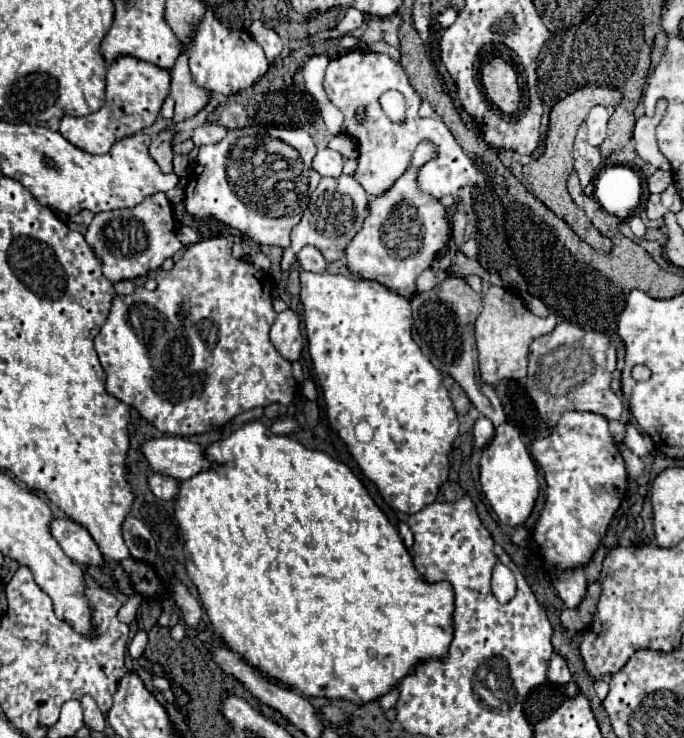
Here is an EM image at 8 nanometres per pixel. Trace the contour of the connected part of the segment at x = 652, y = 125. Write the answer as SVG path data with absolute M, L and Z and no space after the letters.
M643 116L637 120L635 124L635 132L633 132L633 140L635 140L635 150L637 154L647 162L647 164L653 164L655 168L661 168L661 158L663 154L659 152L657 148L657 124L659 120L657 118L649 118L649 116Z

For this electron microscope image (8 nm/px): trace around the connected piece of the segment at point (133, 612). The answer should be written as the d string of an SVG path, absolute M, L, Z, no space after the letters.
M129 596L129 600L127 600L127 602L121 606L121 610L119 610L119 620L125 622L125 624L131 624L131 622L135 620L135 616L137 616L139 604L141 604L139 596Z

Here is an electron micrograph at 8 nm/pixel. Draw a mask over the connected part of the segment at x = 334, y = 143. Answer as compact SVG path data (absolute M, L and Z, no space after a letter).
M339 134L339 136L333 136L331 142L329 142L329 148L331 150L337 150L341 156L345 158L357 158L357 146L353 142L351 136L347 134Z

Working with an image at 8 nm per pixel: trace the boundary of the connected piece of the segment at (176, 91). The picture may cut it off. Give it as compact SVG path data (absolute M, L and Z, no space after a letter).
M181 54L171 70L171 96L175 98L173 122L195 116L209 100L207 90L203 90L191 82L187 54Z

